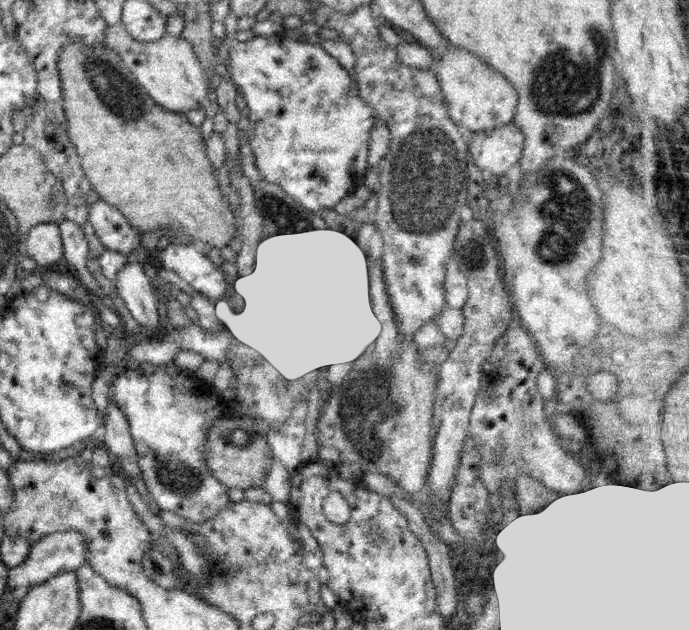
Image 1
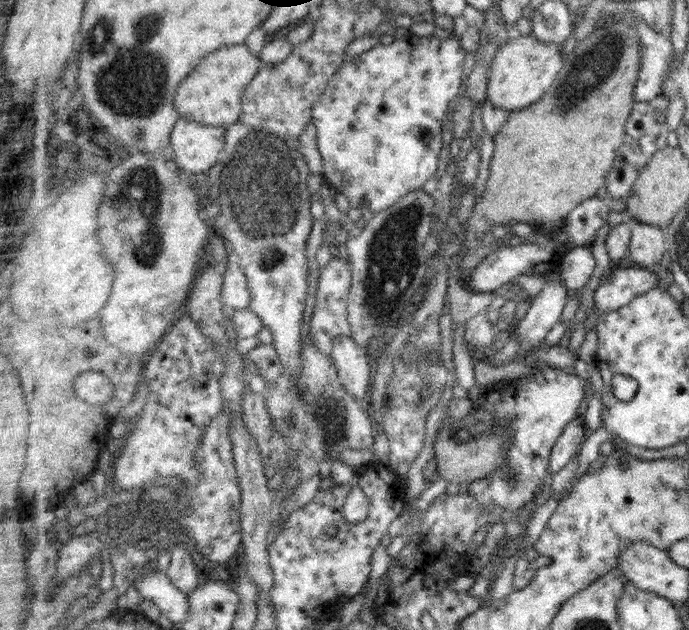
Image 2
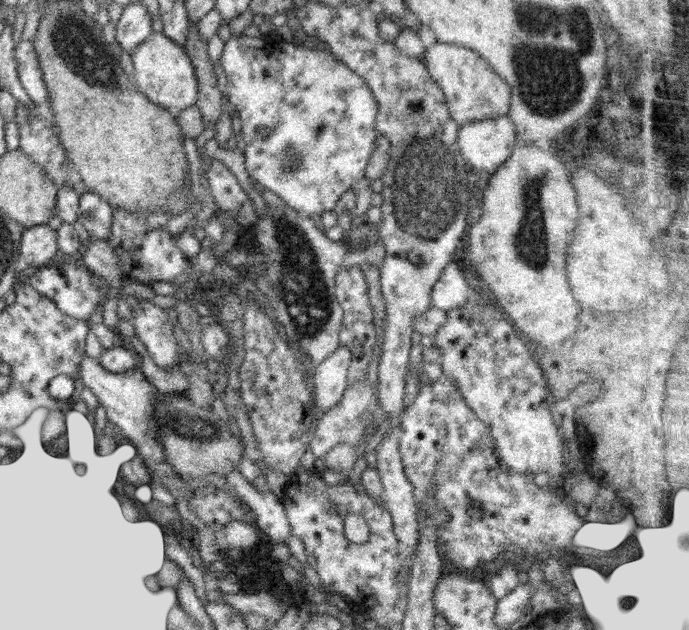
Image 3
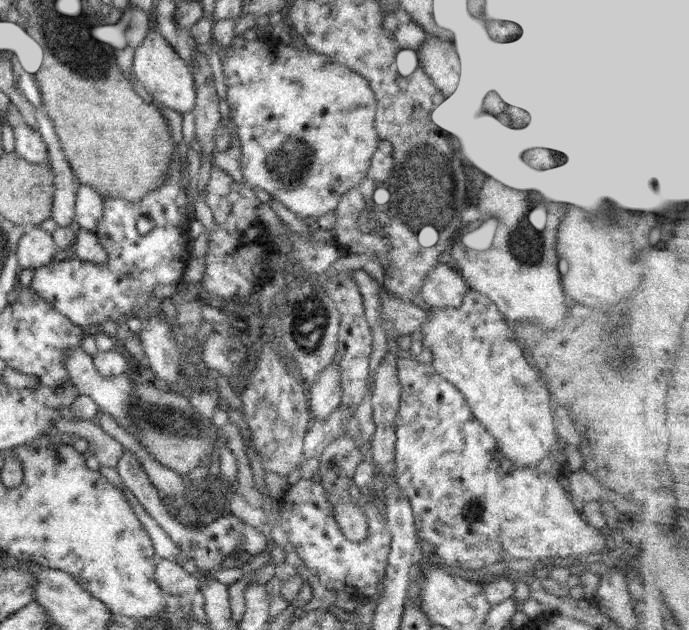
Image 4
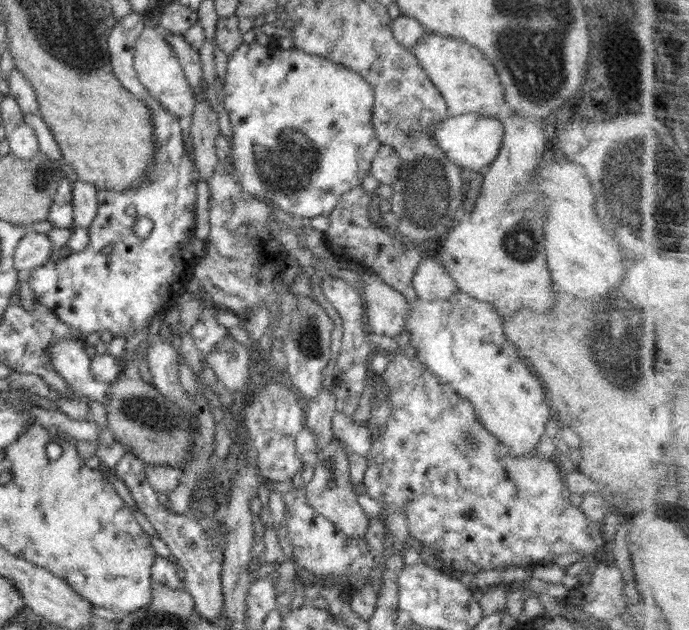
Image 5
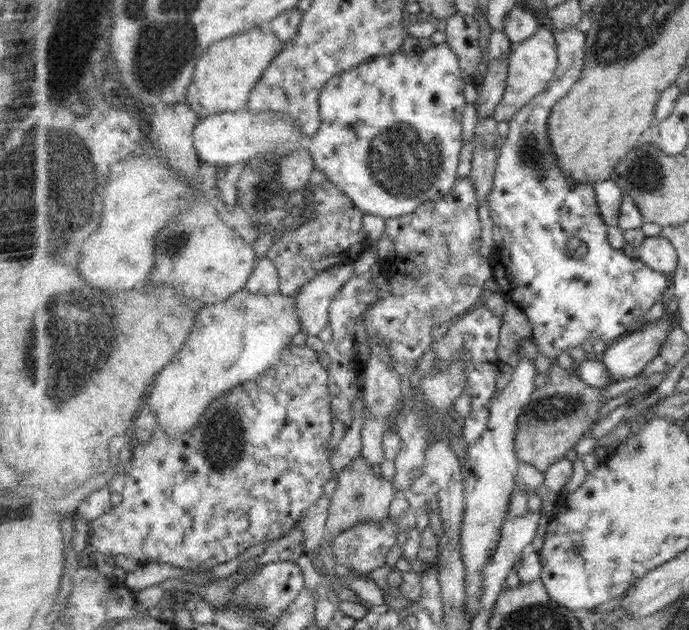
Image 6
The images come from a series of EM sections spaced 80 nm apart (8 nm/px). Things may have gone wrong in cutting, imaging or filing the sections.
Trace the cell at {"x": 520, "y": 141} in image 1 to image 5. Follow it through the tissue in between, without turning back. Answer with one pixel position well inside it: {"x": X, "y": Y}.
{"x": 472, "y": 141}

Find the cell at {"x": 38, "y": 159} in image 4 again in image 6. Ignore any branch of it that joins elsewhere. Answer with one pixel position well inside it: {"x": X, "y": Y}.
{"x": 669, "y": 136}

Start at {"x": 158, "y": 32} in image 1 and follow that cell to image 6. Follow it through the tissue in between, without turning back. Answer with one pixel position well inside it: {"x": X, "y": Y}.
{"x": 534, "y": 208}

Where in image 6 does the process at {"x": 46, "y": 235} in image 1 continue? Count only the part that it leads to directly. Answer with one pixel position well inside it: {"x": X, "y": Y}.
{"x": 656, "y": 254}

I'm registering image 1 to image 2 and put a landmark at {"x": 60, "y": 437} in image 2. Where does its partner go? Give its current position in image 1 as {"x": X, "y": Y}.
{"x": 628, "y": 437}

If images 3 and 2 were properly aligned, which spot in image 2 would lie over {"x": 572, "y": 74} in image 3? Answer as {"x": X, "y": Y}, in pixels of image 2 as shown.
{"x": 116, "y": 74}

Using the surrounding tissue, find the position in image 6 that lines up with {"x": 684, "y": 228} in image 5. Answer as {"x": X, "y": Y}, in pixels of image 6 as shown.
{"x": 4, "y": 228}

